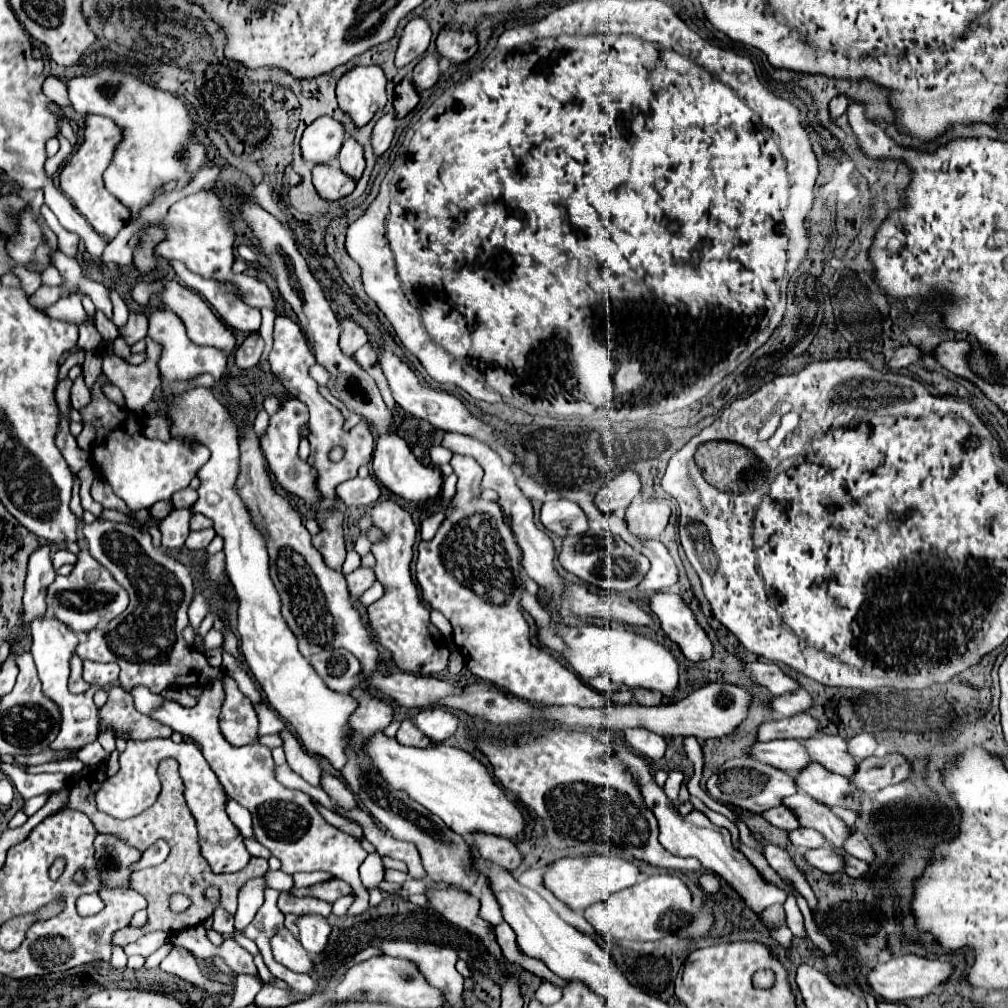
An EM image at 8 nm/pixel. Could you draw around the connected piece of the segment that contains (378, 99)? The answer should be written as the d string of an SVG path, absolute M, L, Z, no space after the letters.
M354 66L338 80L338 104L352 116L356 126L364 126L384 108L386 84L388 80L380 66Z

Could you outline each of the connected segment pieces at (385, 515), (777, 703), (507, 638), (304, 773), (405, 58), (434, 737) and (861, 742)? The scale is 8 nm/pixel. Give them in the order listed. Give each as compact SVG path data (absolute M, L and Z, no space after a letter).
M376 502L370 508L370 514L380 532L384 532L384 540L372 544L370 552L376 558L376 580L386 590L380 600L368 606L370 626L378 636L378 644L392 654L400 670L420 676L436 676L448 664L448 646L446 638L430 624L430 610L422 604L418 588L410 576L412 544L416 538L414 520L410 512L396 502Z
M804 690L788 692L784 696L776 696L772 702L772 716L774 718L792 718L796 714L808 712L814 706L814 698Z
M452 454L450 466L458 476L456 494L450 500L450 514L442 522L440 530L432 540L422 540L418 544L418 562L416 562L416 580L422 590L422 600L440 610L452 624L454 644L460 648L466 658L466 666L472 674L482 680L496 684L518 696L520 700L528 700L534 704L556 704L556 706L578 706L578 708L604 708L604 704L632 704L632 692L614 692L602 694L596 688L590 688L580 676L576 676L570 668L560 664L560 660L546 648L532 644L530 626L522 616L520 600L524 592L524 576L522 576L522 550L516 544L516 538L510 526L504 522L504 512L498 502L484 500L480 480L484 476L480 464L470 456Z
M284 730L280 736L284 740L284 752L286 752L288 766L296 774L300 774L306 782L310 782L312 786L318 786L320 784L320 778L324 774L318 756L312 754L312 752L308 752L304 748L304 744L300 744L300 740L294 734L290 734L288 730Z
M412 18L402 30L400 44L396 50L396 66L402 68L410 64L414 58L422 56L430 44L430 38L432 38L432 30L426 18Z
M428 708L422 710L416 718L414 718L416 726L432 740L432 742L444 742L448 740L456 730L458 730L458 718L446 710L446 708Z
M864 732L864 734L854 736L854 738L848 742L848 746L850 746L850 754L852 754L856 760L864 760L864 758L868 758L868 756L872 756L872 754L876 752L878 740L876 740L876 736Z

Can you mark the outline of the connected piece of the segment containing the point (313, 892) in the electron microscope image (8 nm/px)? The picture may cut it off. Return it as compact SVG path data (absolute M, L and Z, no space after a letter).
M328 880L328 882L318 882L314 886L306 886L306 888L292 888L292 896L316 896L318 900L326 900L328 904L334 904L338 898L352 894L354 890L350 888L350 884L346 884L344 880Z

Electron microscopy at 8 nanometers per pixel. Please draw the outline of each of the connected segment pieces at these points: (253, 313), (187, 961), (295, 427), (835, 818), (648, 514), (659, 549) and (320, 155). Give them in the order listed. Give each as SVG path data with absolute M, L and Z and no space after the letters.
M170 262L178 274L178 278L194 292L198 292L218 314L220 318L234 330L256 332L260 328L260 310L240 302L236 286L230 282L206 280L198 274L192 274L184 268L182 262Z
M174 946L170 950L170 954L160 962L160 970L168 972L168 974L174 974L190 984L194 984L196 988L204 990L208 996L214 996L214 994L220 994L220 996L234 996L234 986L230 984L222 984L222 982L216 982L216 980L208 980L198 962L196 962L196 956L190 954L186 948L180 948L180 946Z
M284 400L278 408L276 414L270 416L270 424L266 428L266 432L260 438L262 450L266 454L266 460L270 464L270 472L276 476L276 480L280 482L282 488L290 490L292 494L300 496L306 500L306 506L312 510L314 504L318 502L318 492L316 492L316 470L312 466L308 466L304 460L298 458L298 442L300 442L300 426L308 422L308 408L296 400Z
M794 794L784 798L784 804L792 808L804 828L814 828L824 834L836 848L844 850L844 838L854 832L852 824L846 824L838 814L834 814L828 806L812 800L808 794Z
M638 496L626 508L626 522L634 536L640 538L658 538L668 524L670 506L666 502L648 502Z
M636 540L630 542L636 550L640 550L644 556L650 558L650 572L640 584L640 590L646 592L658 592L674 586L678 582L678 568L674 558L670 556L668 548L660 540Z
M320 116L302 134L302 156L312 164L332 162L336 152L342 148L344 138L346 134L342 122L332 116Z

